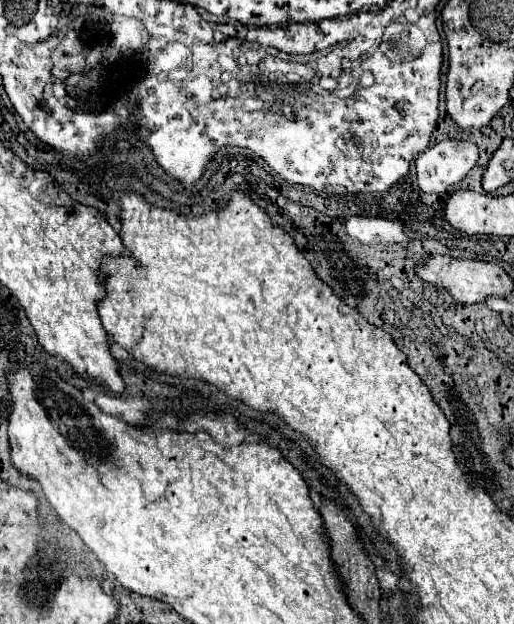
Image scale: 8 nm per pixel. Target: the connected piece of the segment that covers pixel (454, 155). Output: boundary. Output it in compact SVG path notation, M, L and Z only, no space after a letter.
M440 141L414 161L418 187L424 193L442 195L460 183L478 161L478 147L470 141Z

